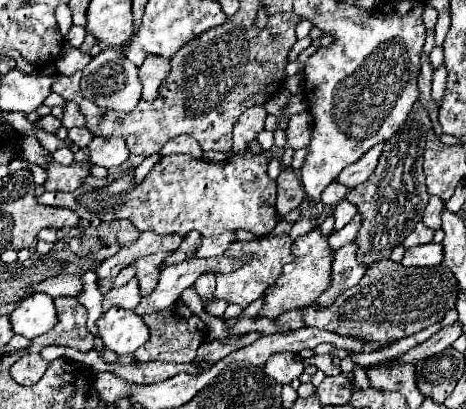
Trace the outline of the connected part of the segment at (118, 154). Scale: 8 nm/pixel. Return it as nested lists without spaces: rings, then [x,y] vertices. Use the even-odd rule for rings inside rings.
[[[93,137],[93,141],[87,145],[89,157],[95,165],[101,167],[119,167],[129,159],[129,149],[121,137]]]

